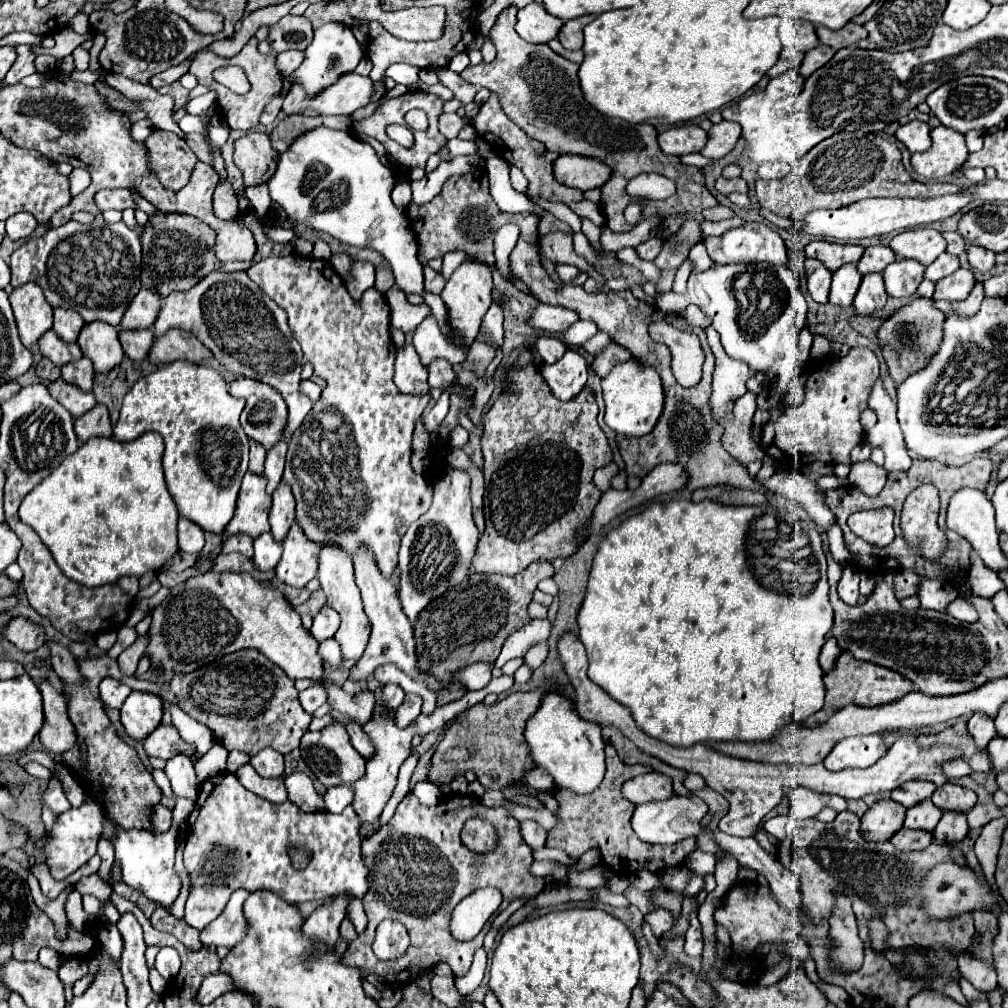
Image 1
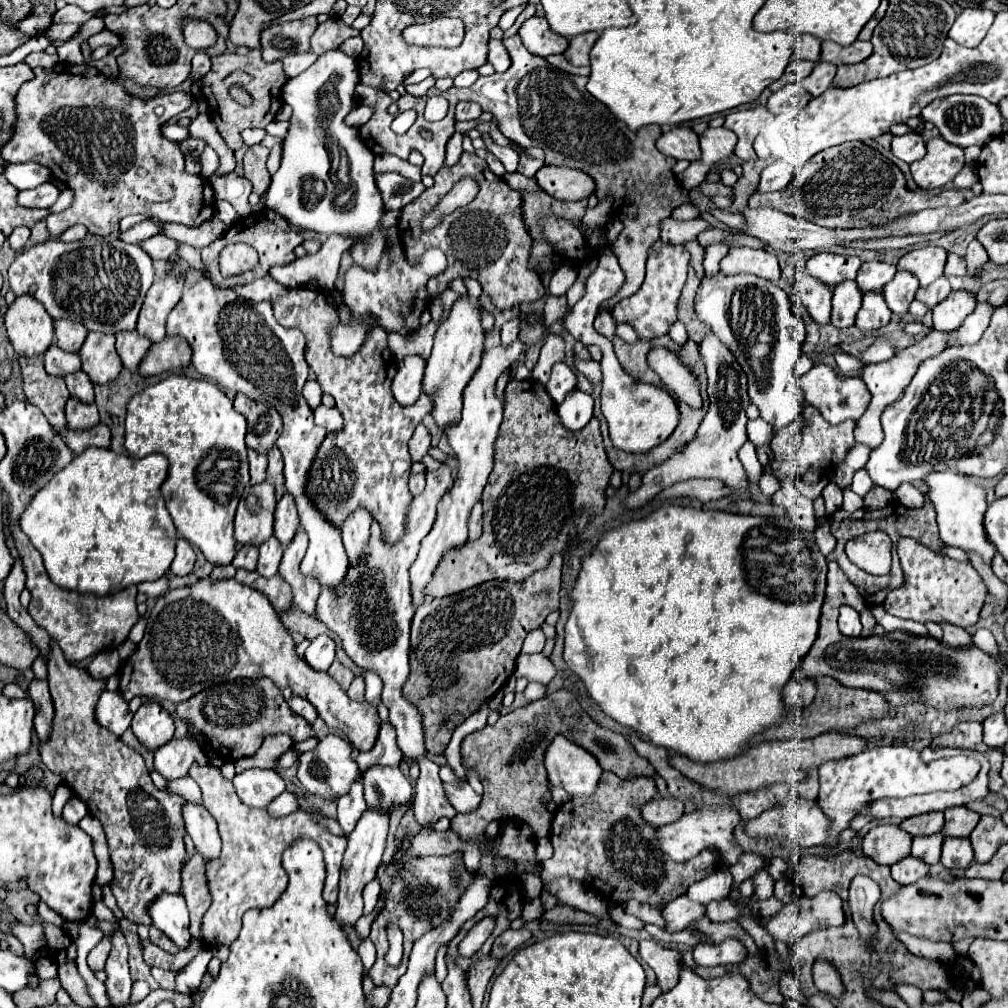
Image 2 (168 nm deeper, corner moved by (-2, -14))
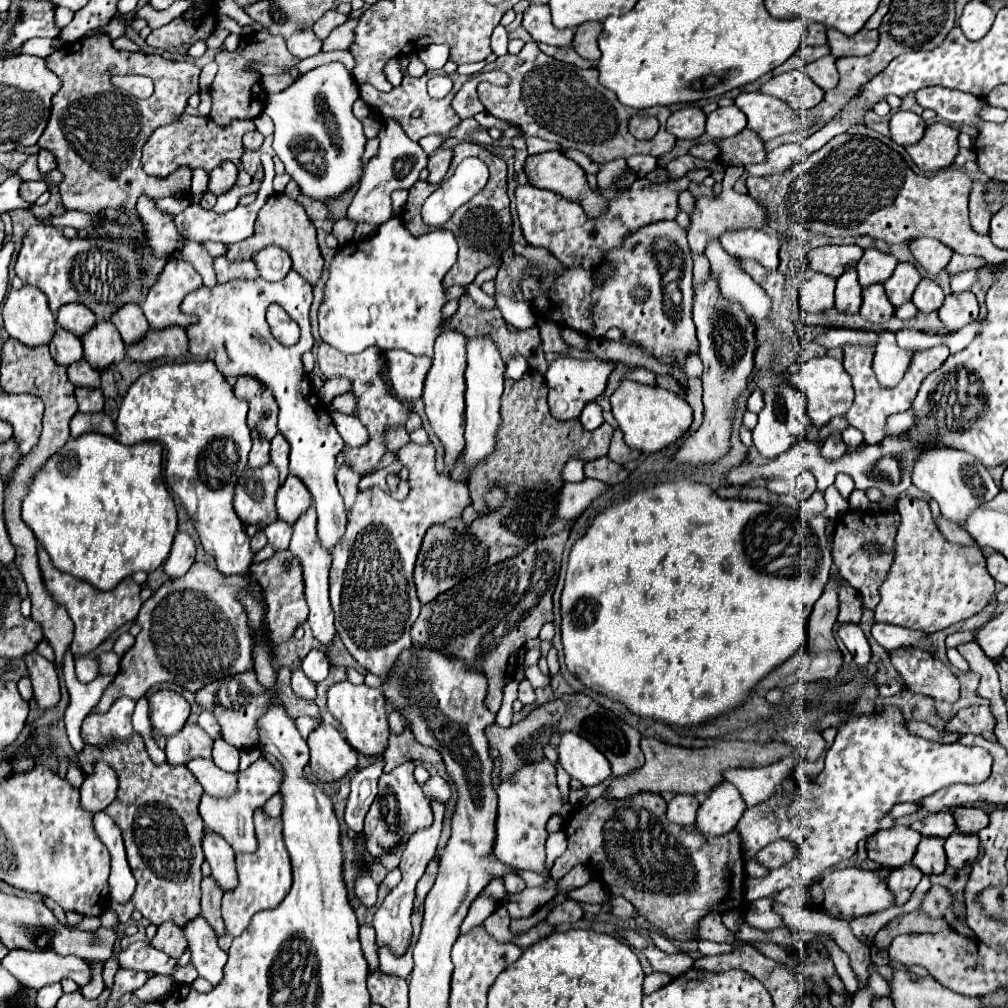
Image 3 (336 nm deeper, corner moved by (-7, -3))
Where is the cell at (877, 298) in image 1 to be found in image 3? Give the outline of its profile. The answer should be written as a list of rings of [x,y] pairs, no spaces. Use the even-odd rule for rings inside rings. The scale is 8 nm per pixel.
[[[872,284],[862,290],[862,308],[860,316],[872,324],[880,324],[890,320],[894,314],[894,306],[888,302],[884,286]]]

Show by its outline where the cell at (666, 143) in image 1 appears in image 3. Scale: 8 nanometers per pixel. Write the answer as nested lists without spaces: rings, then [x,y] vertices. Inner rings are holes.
[[[682,106],[668,118],[666,130],[682,140],[698,140],[704,134],[706,114],[696,106]]]

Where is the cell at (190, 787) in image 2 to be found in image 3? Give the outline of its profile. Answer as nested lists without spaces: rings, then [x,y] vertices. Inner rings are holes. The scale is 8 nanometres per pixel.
[[[266,758],[256,760],[248,770],[238,772],[238,788],[230,798],[222,798],[220,804],[214,804],[214,798],[204,794],[202,802],[200,802],[200,816],[206,824],[206,830],[216,832],[218,836],[222,836],[236,854],[250,854],[256,852],[258,844],[256,844],[256,836],[254,836],[254,812],[256,808],[262,808],[264,802],[268,798],[272,798],[282,782],[282,772],[276,770]]]

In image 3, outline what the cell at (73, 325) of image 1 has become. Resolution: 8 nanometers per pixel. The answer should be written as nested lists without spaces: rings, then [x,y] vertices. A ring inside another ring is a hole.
[[[66,304],[58,312],[58,326],[74,332],[76,336],[84,336],[96,324],[96,316],[84,304]]]

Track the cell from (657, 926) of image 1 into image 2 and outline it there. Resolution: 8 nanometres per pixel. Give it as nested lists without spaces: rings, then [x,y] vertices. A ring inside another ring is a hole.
[[[645,939],[639,943],[639,953],[647,961],[647,965],[655,971],[657,975],[657,985],[661,987],[663,993],[671,991],[677,981],[679,981],[679,953],[667,951],[653,939]]]

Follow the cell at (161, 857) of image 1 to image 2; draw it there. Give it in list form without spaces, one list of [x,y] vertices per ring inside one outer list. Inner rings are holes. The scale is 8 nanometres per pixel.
[[[163,893],[157,899],[153,899],[147,907],[147,915],[151,919],[151,925],[155,925],[159,931],[163,931],[171,941],[185,949],[191,933],[189,933],[189,913],[185,905],[185,897],[181,893]]]

